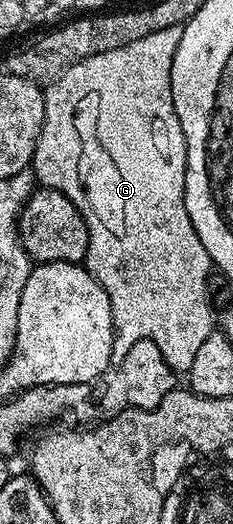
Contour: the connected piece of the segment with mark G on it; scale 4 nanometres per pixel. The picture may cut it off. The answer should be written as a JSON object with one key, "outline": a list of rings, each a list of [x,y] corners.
{"outline":[[[169,26],[169,27],[168,27],[168,28],[166,28],[166,29],[165,29],[165,30],[157,30],[157,34],[145,34],[145,38],[137,38],[137,42],[129,42],[129,43],[128,43],[128,44],[126,44],[126,45],[125,45],[125,46],[117,46],[117,47],[116,47],[116,48],[114,48],[114,49],[113,49],[113,50],[105,50],[105,51],[104,51],[104,52],[102,52],[102,53],[101,53],[101,54],[93,54],[93,55],[92,55],[92,56],[90,56],[90,57],[89,57],[89,58],[85,58],[85,59],[84,59],[84,60],[82,60],[82,61],[81,61],[81,62],[77,62],[77,63],[76,63],[76,64],[74,64],[74,65],[73,65],[73,66],[72,66],[72,68],[67,68],[67,69],[66,69],[66,70],[65,70],[65,71],[63,71],[63,73],[61,73],[61,74],[60,74],[60,75],[59,75],[59,77],[58,77],[58,78],[57,78],[57,79],[55,79],[55,80],[53,80],[53,81],[50,81],[50,83],[48,83],[48,84],[47,84],[47,85],[46,85],[46,88],[45,88],[45,91],[44,91],[44,94],[43,94],[43,101],[44,101],[44,102],[45,102],[45,118],[44,118],[44,119],[43,119],[43,129],[42,129],[42,130],[41,130],[41,134],[40,134],[40,135],[39,135],[39,141],[38,141],[38,142],[37,142],[37,146],[36,146],[36,147],[35,147],[35,159],[34,159],[34,161],[33,161],[33,171],[34,171],[34,173],[35,173],[35,179],[36,179],[36,181],[38,181],[38,183],[39,183],[39,184],[40,184],[40,185],[42,185],[42,187],[45,187],[45,188],[52,188],[52,189],[53,189],[53,190],[57,190],[57,191],[58,191],[58,192],[60,192],[60,193],[61,193],[61,194],[65,194],[65,198],[69,198],[69,199],[70,199],[70,200],[71,200],[71,201],[72,201],[72,202],[73,202],[73,206],[77,206],[77,210],[81,210],[81,218],[85,218],[85,226],[86,226],[86,227],[87,227],[87,229],[88,229],[88,230],[89,230],[89,250],[88,250],[88,251],[87,251],[87,259],[86,259],[86,261],[85,261],[85,266],[86,266],[86,267],[87,267],[87,269],[88,269],[88,270],[89,270],[89,274],[93,274],[93,278],[97,278],[97,282],[98,282],[98,283],[99,283],[99,284],[100,284],[100,286],[102,286],[102,287],[103,287],[103,289],[104,289],[104,290],[105,290],[105,294],[109,294],[109,302],[110,302],[110,303],[111,303],[111,309],[112,309],[112,310],[113,310],[113,330],[114,330],[114,331],[115,331],[115,337],[114,337],[114,338],[113,338],[113,357],[115,357],[115,358],[121,358],[121,357],[123,357],[123,356],[124,356],[124,355],[125,355],[125,354],[129,354],[129,350],[130,350],[130,349],[131,349],[131,347],[133,347],[133,345],[135,345],[135,344],[136,344],[136,343],[137,343],[137,342],[141,342],[141,341],[142,341],[142,340],[152,340],[152,341],[153,341],[153,343],[154,343],[154,344],[155,344],[155,345],[156,345],[156,346],[157,346],[157,350],[161,350],[161,354],[162,354],[162,355],[163,355],[163,357],[164,357],[164,358],[165,358],[165,362],[169,362],[169,366],[170,366],[170,367],[171,367],[171,368],[172,368],[172,369],[173,369],[173,370],[174,370],[174,372],[175,372],[175,373],[177,373],[177,374],[187,374],[187,373],[190,373],[190,370],[191,370],[191,367],[192,367],[192,366],[193,366],[193,357],[195,357],[195,356],[196,356],[196,354],[197,354],[197,349],[198,349],[198,348],[200,348],[200,346],[202,346],[202,345],[203,345],[203,344],[204,344],[204,342],[205,342],[205,338],[209,338],[209,334],[210,334],[210,333],[211,333],[211,331],[213,331],[213,329],[214,329],[214,328],[215,328],[215,327],[216,327],[216,324],[217,324],[217,320],[216,320],[216,317],[215,317],[215,316],[214,316],[214,315],[213,315],[213,304],[212,304],[212,301],[211,301],[211,300],[210,300],[210,299],[209,299],[209,294],[208,294],[208,298],[207,298],[207,279],[209,279],[209,278],[210,278],[210,276],[211,276],[211,272],[212,272],[212,273],[213,273],[213,265],[212,265],[212,262],[211,262],[211,259],[210,259],[210,258],[209,258],[209,254],[208,254],[208,253],[207,253],[207,251],[206,251],[206,250],[205,250],[205,246],[201,246],[201,238],[197,238],[197,230],[193,230],[193,222],[191,222],[191,221],[190,221],[190,220],[189,220],[189,210],[185,210],[185,170],[186,170],[186,169],[187,169],[187,147],[186,147],[186,146],[185,146],[185,134],[184,134],[184,133],[183,133],[183,131],[182,131],[182,130],[181,130],[181,122],[180,122],[180,121],[179,121],[179,119],[178,119],[178,118],[177,118],[177,114],[176,114],[176,113],[175,113],[175,111],[174,111],[174,110],[173,110],[173,94],[172,94],[172,93],[171,93],[171,67],[172,67],[172,66],[173,66],[173,54],[177,54],[177,46],[178,46],[178,45],[179,45],[179,44],[180,44],[180,42],[181,42],[181,34],[182,34],[182,33],[183,33],[183,30],[182,30],[182,27],[180,27],[180,26]]]}

